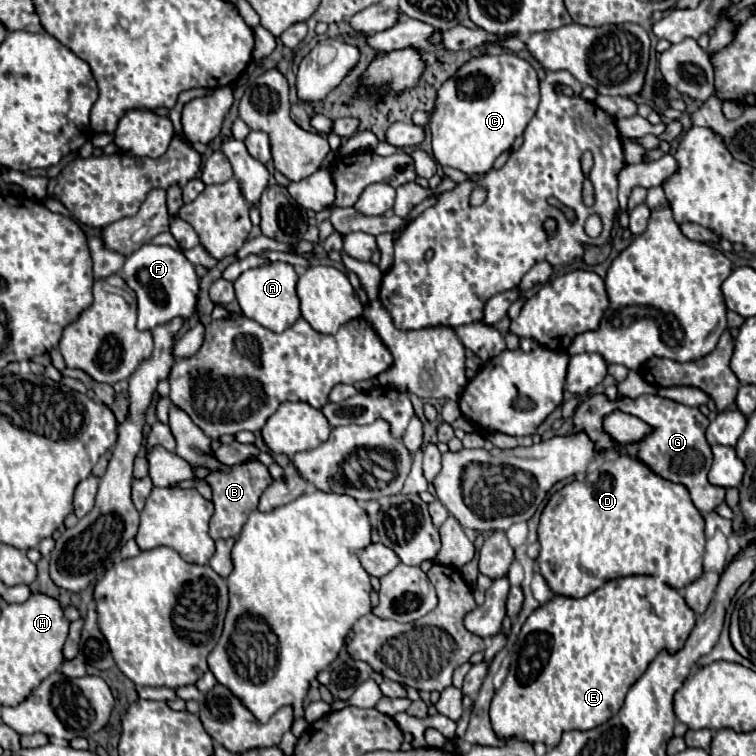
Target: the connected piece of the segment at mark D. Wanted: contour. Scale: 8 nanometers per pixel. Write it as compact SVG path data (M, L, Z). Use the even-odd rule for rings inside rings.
M632 456L604 458L598 470L590 472L586 480L566 484L546 504L538 526L540 574L548 582L554 596L584 598L608 580L624 576L654 576L670 588L682 590L692 580L702 576L704 556L704 520L690 500L682 484L672 484L656 476L648 466Z

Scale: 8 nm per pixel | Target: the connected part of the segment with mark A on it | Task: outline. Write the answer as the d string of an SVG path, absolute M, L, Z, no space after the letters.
M270 262L260 268L242 272L234 288L236 288L236 300L248 318L256 320L264 328L270 328L272 332L284 332L300 318L300 298L296 294L296 284L298 284L298 274L292 264Z

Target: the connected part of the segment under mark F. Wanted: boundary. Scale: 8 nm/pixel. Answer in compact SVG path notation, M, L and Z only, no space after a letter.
M144 244L132 256L126 258L122 266L122 278L138 296L138 328L154 330L158 324L166 324L176 316L190 318L196 312L196 296L198 296L198 276L188 258L170 248L170 246L154 246Z

